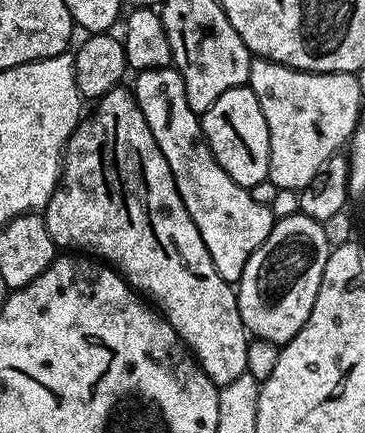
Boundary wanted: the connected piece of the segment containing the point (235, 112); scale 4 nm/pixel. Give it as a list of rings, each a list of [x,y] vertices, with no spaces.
[[[245,86],[226,90],[226,94],[222,94],[222,98],[218,98],[218,102],[200,116],[200,126],[218,166],[222,166],[238,186],[249,189],[268,179],[270,130],[266,126],[266,114],[262,114],[262,106],[258,106],[258,98],[252,88]]]

